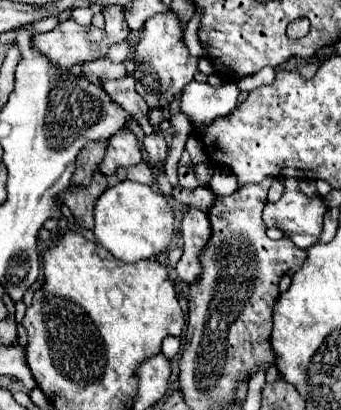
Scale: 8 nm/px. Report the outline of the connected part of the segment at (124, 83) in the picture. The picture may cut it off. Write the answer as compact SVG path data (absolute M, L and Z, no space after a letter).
M126 73L122 79L102 79L102 87L104 91L118 103L122 105L128 113L132 113L138 123L144 127L144 133L154 133L156 129L148 123L148 105L146 101L136 93L136 87L134 87L134 75L132 73Z

